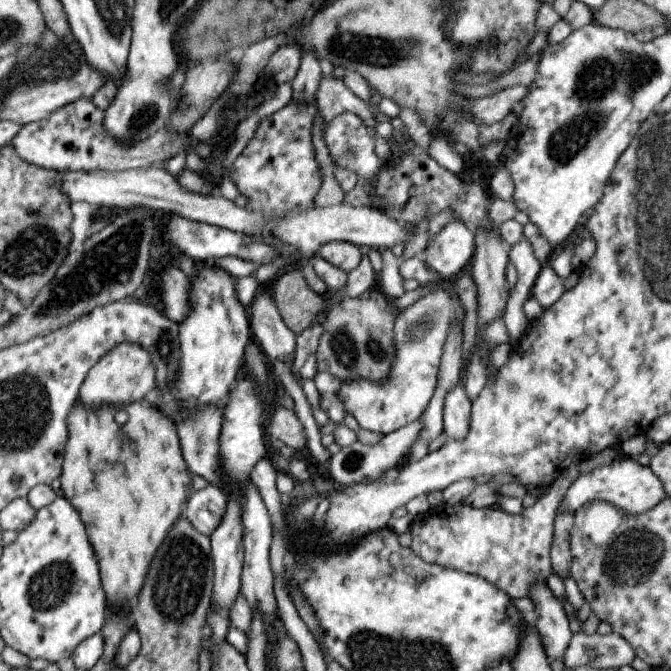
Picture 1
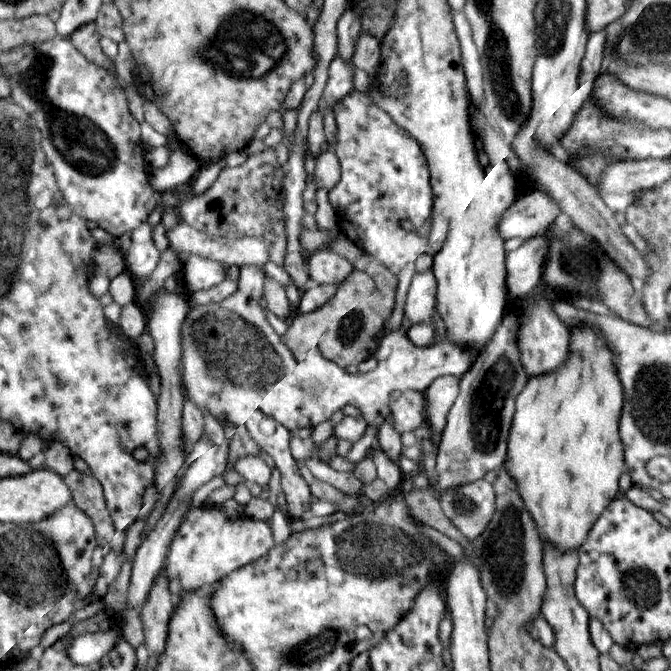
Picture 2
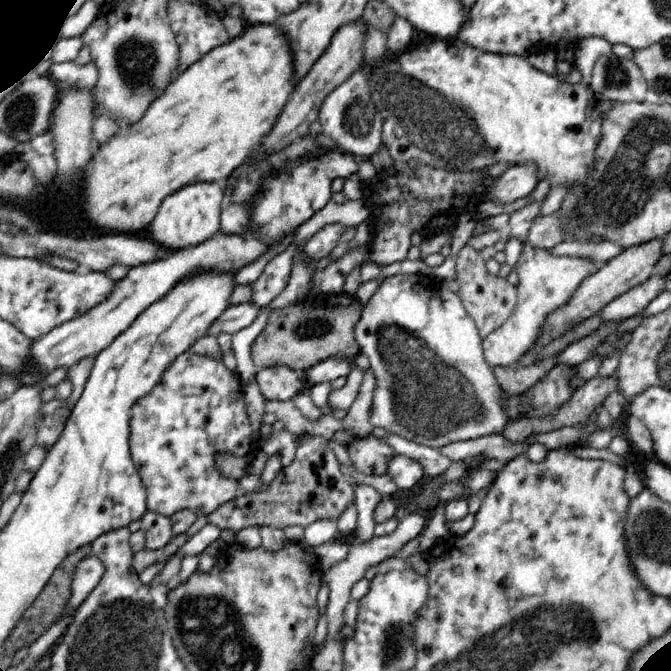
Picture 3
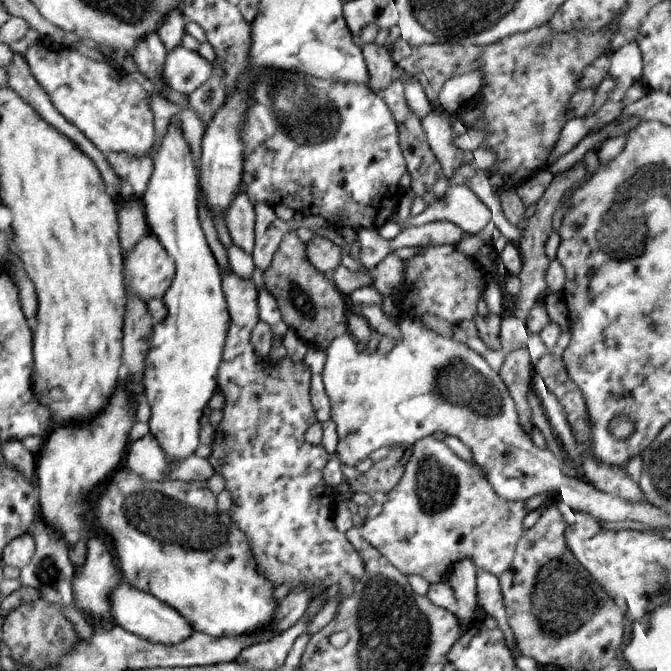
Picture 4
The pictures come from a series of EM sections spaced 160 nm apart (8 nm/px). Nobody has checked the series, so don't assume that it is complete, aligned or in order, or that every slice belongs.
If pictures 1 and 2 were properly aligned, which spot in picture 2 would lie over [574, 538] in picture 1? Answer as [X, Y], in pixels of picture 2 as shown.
[87, 548]

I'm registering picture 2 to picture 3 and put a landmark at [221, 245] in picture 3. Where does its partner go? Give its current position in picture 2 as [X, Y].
[491, 322]

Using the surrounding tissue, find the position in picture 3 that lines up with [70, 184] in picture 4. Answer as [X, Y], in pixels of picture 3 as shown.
[65, 213]

